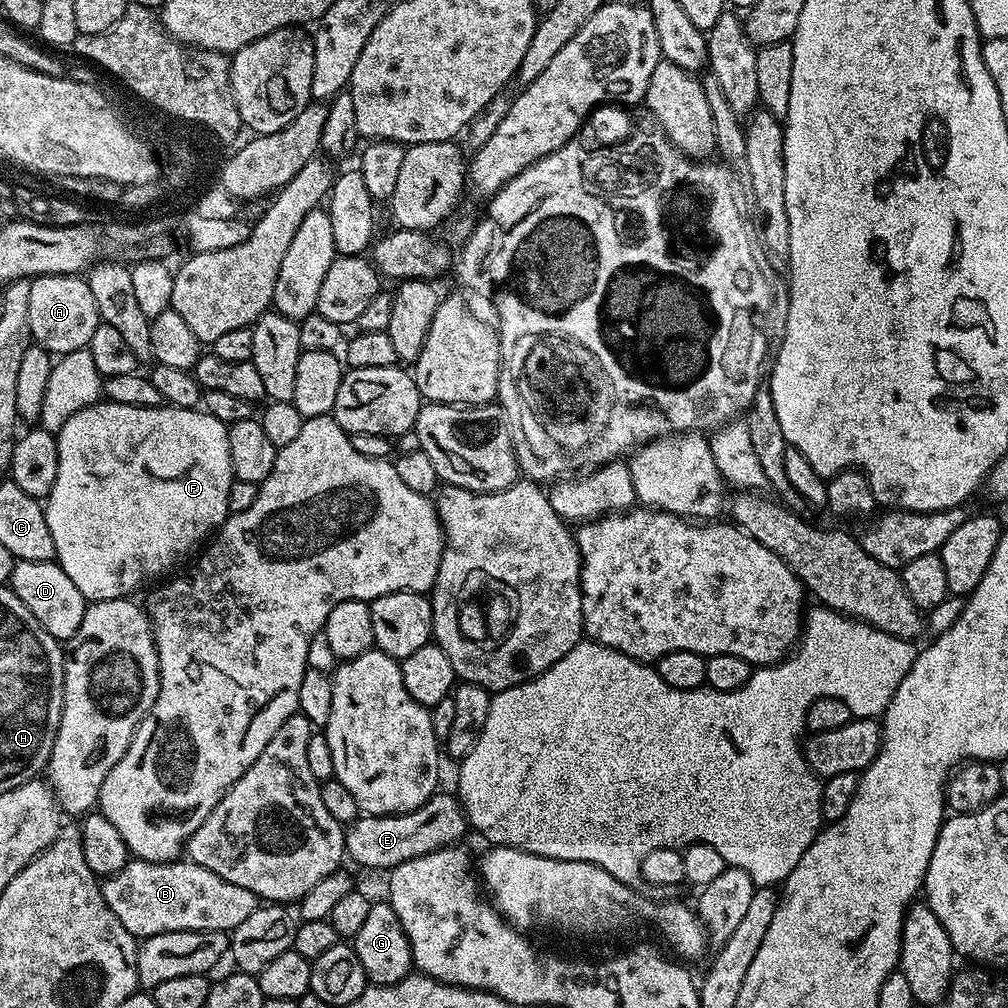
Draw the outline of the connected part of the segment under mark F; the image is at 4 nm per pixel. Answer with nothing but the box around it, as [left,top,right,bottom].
[44,400,234,602]

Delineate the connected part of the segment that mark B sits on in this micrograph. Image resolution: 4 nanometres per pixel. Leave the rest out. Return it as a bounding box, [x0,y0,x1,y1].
[102,858,258,938]

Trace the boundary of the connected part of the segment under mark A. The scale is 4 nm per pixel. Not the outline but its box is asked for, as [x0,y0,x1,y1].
[30,274,101,357]

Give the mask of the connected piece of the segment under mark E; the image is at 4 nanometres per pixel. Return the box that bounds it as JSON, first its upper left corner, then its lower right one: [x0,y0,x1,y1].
[344,791,469,870]

